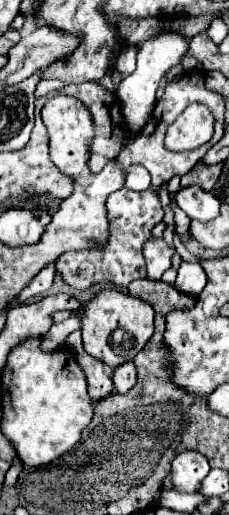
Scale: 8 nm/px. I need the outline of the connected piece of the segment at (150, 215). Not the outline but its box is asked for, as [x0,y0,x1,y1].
[55,187,163,291]

